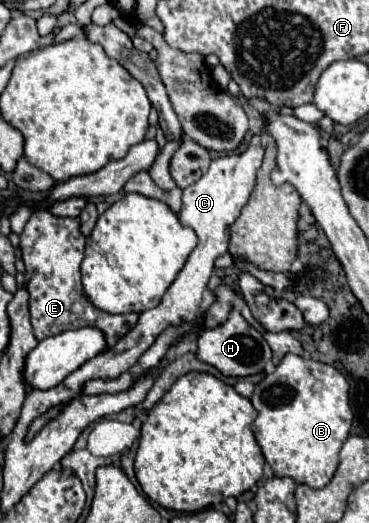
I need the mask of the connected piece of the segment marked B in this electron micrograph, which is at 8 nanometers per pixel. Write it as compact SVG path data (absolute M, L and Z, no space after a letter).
M286 354L282 362L276 366L276 370L272 374L266 374L262 382L256 384L256 390L250 398L252 406L258 412L252 424L252 432L274 476L278 478L288 476L296 484L306 484L310 488L322 488L332 480L338 468L338 452L344 440L348 438L348 432L352 426L348 388L350 386L346 378L336 368L316 360L304 360L296 354Z

